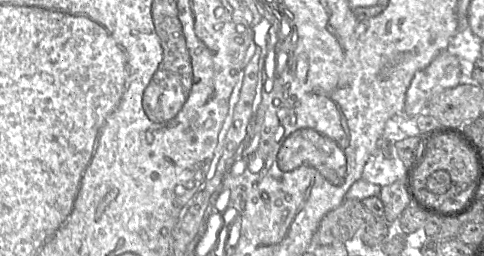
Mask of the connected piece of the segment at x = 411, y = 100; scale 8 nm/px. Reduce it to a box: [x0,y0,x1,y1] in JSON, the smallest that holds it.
[404,51,460,117]

